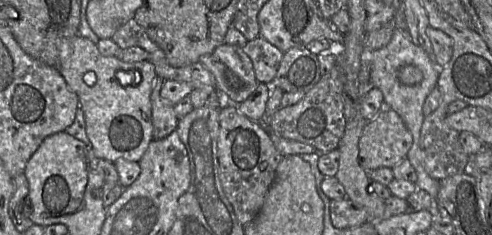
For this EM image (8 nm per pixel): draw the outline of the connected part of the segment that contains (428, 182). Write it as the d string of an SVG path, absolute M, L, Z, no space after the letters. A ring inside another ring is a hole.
M395 29L390 42L384 47L369 53L369 84L378 88L384 97L385 107L396 111L411 132L413 143L408 151L406 159L409 160L417 173L416 185L419 189L427 191L432 198L438 195L440 180L431 178L424 170L421 163L421 152L419 139L421 127L424 121L423 104L430 92L437 86L439 70L437 64L431 60L428 53L419 45L415 44L408 34L408 31ZM414 65L423 73L423 79L419 84L407 86L402 84L397 76L400 67Z

